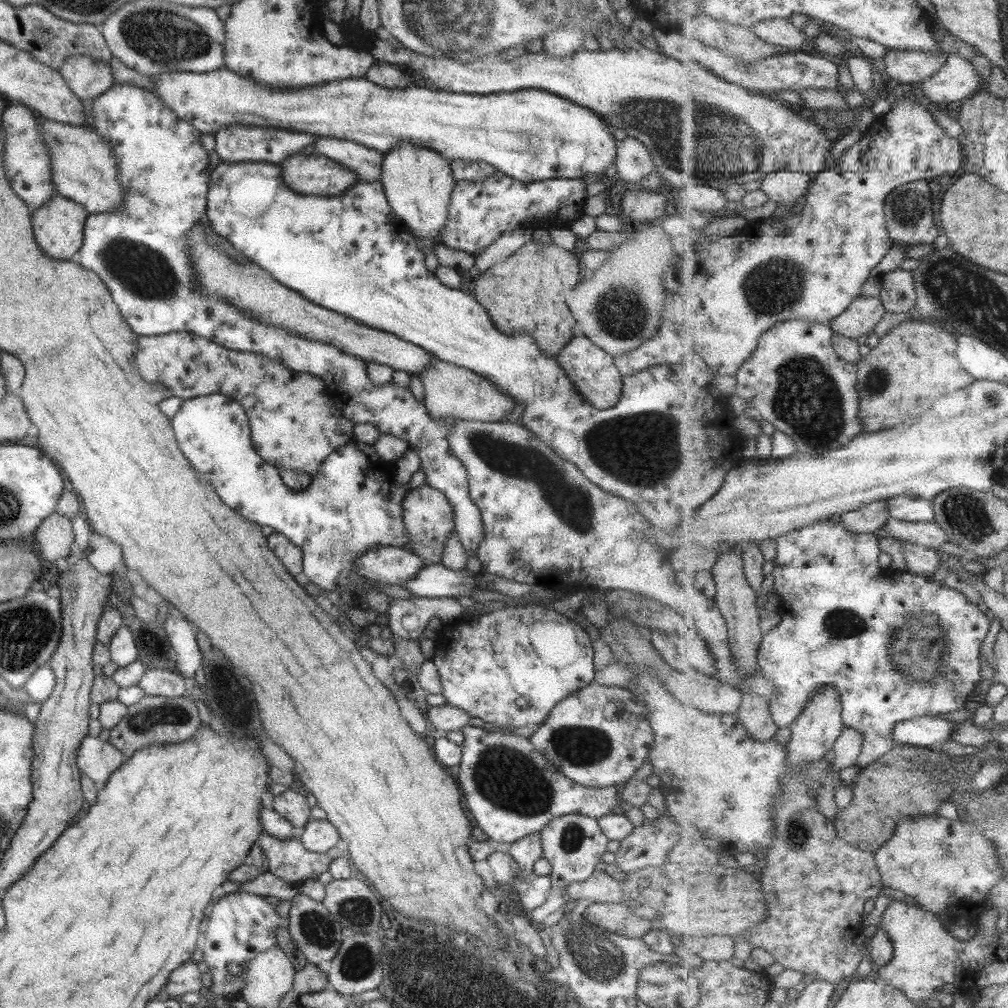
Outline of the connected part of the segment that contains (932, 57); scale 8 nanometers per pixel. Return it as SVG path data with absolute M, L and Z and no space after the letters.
M890 49L883 59L885 66L882 72L885 78L903 83L921 83L940 72L948 62L949 55L949 53Z

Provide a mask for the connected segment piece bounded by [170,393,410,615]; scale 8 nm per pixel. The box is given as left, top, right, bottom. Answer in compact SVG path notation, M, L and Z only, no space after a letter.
M213 393L196 396L195 398L184 399L179 409L177 409L176 413L170 419L170 423L177 446L182 452L182 455L187 458L189 464L193 466L193 470L197 470L197 472L201 472L205 478L209 478L209 482L213 484L213 488L219 495L221 502L224 502L230 509L237 511L237 514L241 514L243 518L249 518L251 522L255 522L255 524L259 524L259 526L269 526L269 528L273 528L275 533L282 534L289 542L292 542L299 550L301 550L303 574L307 576L307 580L309 580L311 584L315 584L315 586L317 586L317 588L321 588L321 590L337 593L343 592L343 590L353 592L353 588L361 588L361 590L365 593L365 602L367 602L367 606L370 608L368 610L371 610L378 615L388 615L390 597L388 597L385 593L382 593L377 587L372 587L370 585L370 581L368 581L364 576L357 574L354 571L354 562L356 562L362 554L365 554L367 550L371 550L372 548L385 546L393 546L402 549L406 548L406 544L410 542L410 536L406 533L404 524L401 522L401 513L402 500L410 488L407 486L407 483L405 485L399 485L394 481L395 467L393 466L393 463L389 464L383 461L383 459L375 453L373 445L368 445L364 442L357 441L355 438L347 441L343 446L336 448L333 452L331 452L331 454L326 456L326 459L321 462L321 464L317 467L317 470L310 476L309 484L305 486L305 488L299 489L298 491L292 491L281 482L278 469L265 462L253 450L250 441L248 418L246 417L245 411L242 409L241 403L235 401L232 397Z

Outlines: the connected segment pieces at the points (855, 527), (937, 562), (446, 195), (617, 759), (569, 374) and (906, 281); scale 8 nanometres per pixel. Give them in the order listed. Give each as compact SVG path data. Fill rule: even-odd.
M884 498L883 500L865 505L859 510L848 512L841 516L841 522L847 530L873 533L882 528L892 518L891 512L889 512L889 499Z
M896 536L893 538L901 540L904 544L902 552L909 573L929 578L937 574L942 563L942 556L938 550L929 549Z
M402 142L384 154L378 180L386 201L409 234L417 241L423 238L437 241L437 235L448 219L448 206L455 183L450 161L428 148Z
M589 683L575 694L561 699L547 714L545 721L528 739L529 744L555 768L575 784L585 788L607 788L631 779L647 758L653 746L653 731L649 725L649 713L632 690Z
M583 335L571 337L555 356L565 378L569 378L574 389L591 406L597 407L599 410L615 406L622 391L622 377L617 372L613 359L614 357L597 348Z
M895 270L881 276L881 296L885 313L914 315L917 303L916 282L911 271Z

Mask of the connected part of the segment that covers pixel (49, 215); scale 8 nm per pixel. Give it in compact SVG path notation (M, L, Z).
M53 193L47 202L41 203L41 206L30 213L32 234L38 248L41 248L43 254L47 254L51 258L70 261L82 246L84 222L88 215L88 212L81 205Z

